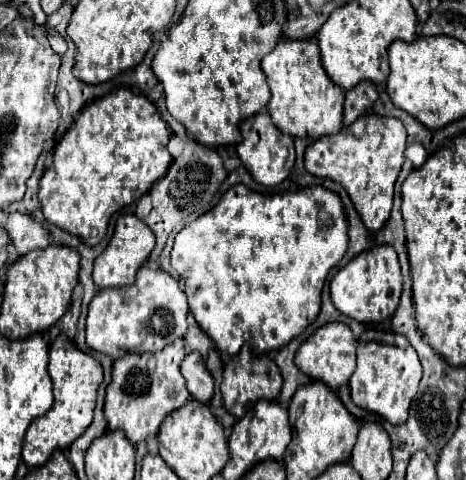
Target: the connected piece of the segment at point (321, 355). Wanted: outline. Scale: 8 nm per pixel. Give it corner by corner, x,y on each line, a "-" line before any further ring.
342,322
324,324
308,340
302,342
296,352
296,366
310,378
326,382
332,390
338,390
340,386
348,384
356,368
356,340
352,336
352,330

